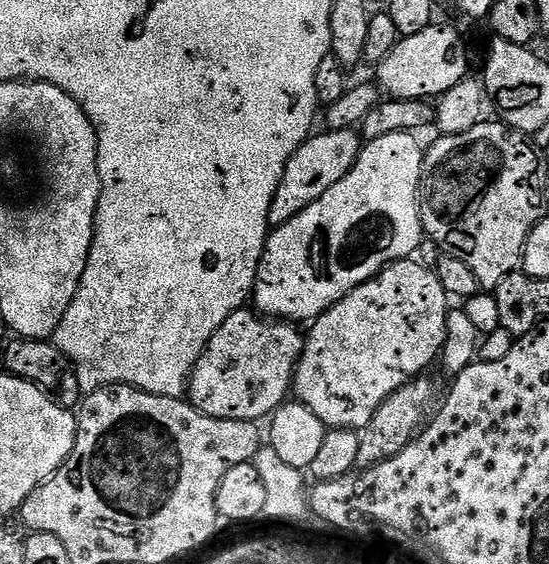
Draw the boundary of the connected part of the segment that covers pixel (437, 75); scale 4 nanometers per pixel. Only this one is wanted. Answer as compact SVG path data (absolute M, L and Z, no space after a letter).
M435 23L424 27L416 35L408 35L399 40L398 46L376 66L376 84L387 98L399 101L400 99L412 99L413 101L425 101L427 99L442 98L446 92L451 91L458 83L468 77L468 68L470 61L466 58L466 45L462 42L462 37L450 25L441 25Z

